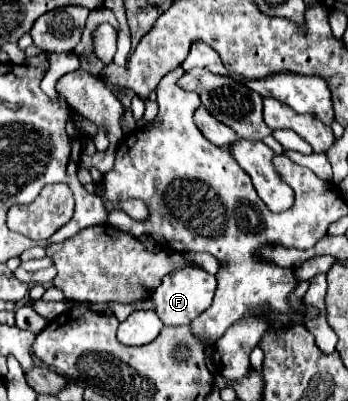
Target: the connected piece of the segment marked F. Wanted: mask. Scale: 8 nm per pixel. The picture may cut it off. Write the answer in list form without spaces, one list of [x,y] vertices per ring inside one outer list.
[[[186,267],[182,271],[174,271],[174,275],[168,275],[168,279],[164,279],[160,287],[154,291],[152,299],[156,303],[156,313],[164,325],[190,325],[202,311],[206,311],[206,307],[210,307],[214,289],[216,289],[214,275],[198,267]]]

